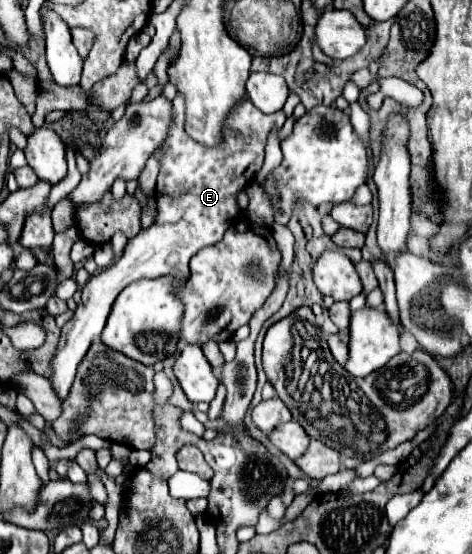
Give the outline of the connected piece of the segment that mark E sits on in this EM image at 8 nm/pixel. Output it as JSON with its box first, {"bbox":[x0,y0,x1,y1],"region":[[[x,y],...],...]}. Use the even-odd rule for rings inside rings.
{"bbox":[75,96,285,332],"region":[[[177,96],[173,100],[173,124],[163,146],[157,148],[161,150],[159,178],[155,190],[159,222],[155,222],[147,230],[141,230],[135,238],[127,242],[123,258],[119,258],[123,262],[123,268],[117,268],[113,264],[111,268],[105,268],[103,272],[89,278],[83,288],[81,304],[75,310],[77,324],[93,326],[97,328],[97,332],[101,332],[117,294],[131,282],[143,278],[159,278],[167,274],[187,278],[191,256],[195,256],[205,246],[217,244],[223,238],[225,230],[233,224],[233,220],[237,220],[239,208],[235,198],[241,192],[239,188],[247,182],[245,170],[249,168],[249,164],[253,164],[253,160],[265,156],[269,132],[279,130],[285,122],[283,112],[263,114],[249,100],[243,100],[225,124],[225,140],[215,148],[207,148],[185,134],[183,114],[183,98]]]}

